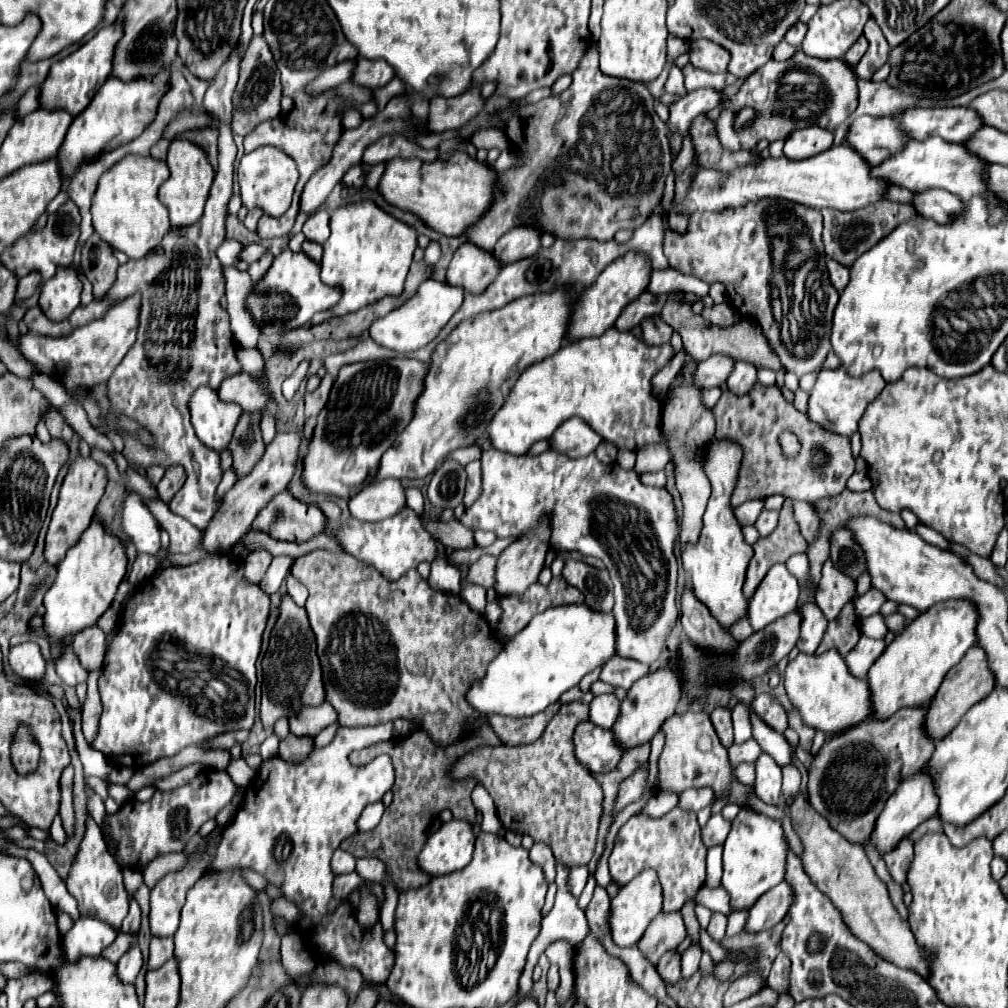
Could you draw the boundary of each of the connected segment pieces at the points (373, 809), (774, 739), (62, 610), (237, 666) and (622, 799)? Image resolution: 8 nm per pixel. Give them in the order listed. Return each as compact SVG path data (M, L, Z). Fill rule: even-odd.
M382 802L368 804L368 806L364 808L364 812L360 814L360 818L358 818L358 830L360 830L360 832L372 830L372 828L380 822L382 812L384 812L384 804L382 804Z
M750 710L750 718L752 718L752 726L754 726L754 740L762 746L764 752L768 752L776 762L778 766L784 766L790 760L790 744L786 742L786 738L778 732L774 732L768 724L764 724L758 716L754 716L754 712Z
M92 522L84 530L78 544L72 546L66 558L58 564L56 580L44 596L44 632L56 642L64 642L68 636L94 626L104 610L112 604L124 574L126 552L122 542L116 536L106 534L98 522Z
M208 554L202 564L188 564L188 566L180 566L180 564L170 564L166 568L162 568L160 572L156 572L146 584L138 586L136 592L130 596L130 600L126 602L124 610L120 612L120 620L118 620L118 632L112 636L108 654L106 654L106 662L104 662L104 670L102 670L102 678L98 678L98 688L100 688L100 698L102 698L102 706L104 712L100 716L100 728L98 734L92 742L92 748L104 752L108 758L112 758L116 764L120 766L146 766L150 762L156 762L158 758L164 756L176 756L182 748L190 746L190 744L202 744L208 742L212 738L216 738L222 732L228 730L250 730L254 724L254 688L256 688L256 660L260 656L260 646L262 646L262 634L264 628L268 624L268 616L270 616L270 596L258 586L252 584L244 578L244 562L236 562L230 560L234 556L230 554ZM226 682L246 682L246 694L236 694L230 692L230 686Z
M638 766L632 776L628 776L626 780L620 782L618 796L614 800L614 814L612 814L612 818L620 810L624 810L628 804L640 800L644 796L644 792L646 792L646 786L648 786L648 766Z

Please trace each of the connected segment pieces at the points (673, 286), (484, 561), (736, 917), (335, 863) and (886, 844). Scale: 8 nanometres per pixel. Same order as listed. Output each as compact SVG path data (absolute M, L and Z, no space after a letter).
M668 268L668 270L652 270L650 272L648 290L654 292L654 294L684 290L684 292L694 292L698 296L706 296L708 284L700 282L696 276L684 276L682 272Z
M482 556L478 562L468 566L466 582L482 586L482 588L492 588L494 586L494 568L496 568L496 558Z
M732 912L728 916L728 928L726 928L726 936L734 936L736 932L740 932L744 928L744 922L746 922L746 912Z
M338 848L338 852L334 852L334 858L332 858L332 870L334 870L334 874L352 872L354 868L356 868L356 858L348 850Z
M918 772L912 778L902 780L902 784L894 790L894 794L886 800L886 806L884 806L882 814L878 816L878 820L874 824L874 830L868 838L868 844L876 848L880 858L884 858L884 854L888 854L916 826L920 826L924 820L934 816L936 808L938 808L938 798L934 796L934 788L930 788L930 780L926 780L926 776L922 776L922 772Z

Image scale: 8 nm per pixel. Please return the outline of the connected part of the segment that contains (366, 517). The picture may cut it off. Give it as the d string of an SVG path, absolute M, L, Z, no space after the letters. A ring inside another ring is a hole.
M382 480L362 488L350 502L354 518L364 522L380 522L406 508L406 488L400 480Z

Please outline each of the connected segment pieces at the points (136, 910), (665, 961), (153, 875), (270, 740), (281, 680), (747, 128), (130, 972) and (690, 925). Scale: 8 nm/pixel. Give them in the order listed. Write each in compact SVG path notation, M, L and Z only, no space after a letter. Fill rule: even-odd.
M130 898L130 912L122 922L122 930L124 932L138 932L140 928L140 906L136 902L136 898Z
M674 948L674 950L668 950L656 964L656 970L660 974L660 978L668 984L668 982L676 982L682 978L682 954Z
M180 852L180 854L166 854L166 856L158 856L154 862L150 862L142 874L144 874L144 882L146 886L154 888L154 884L166 876L168 872L176 872L178 868L182 868L188 860L188 854L186 852Z
M272 734L272 736L268 736L268 738L262 742L262 746L260 746L260 756L266 760L266 758L274 756L276 752L278 752L278 738Z
M286 596L280 604L280 618L272 630L268 652L262 658L262 676L260 718L266 730L272 730L278 718L292 718L302 710L302 706L318 706L326 700L314 632L308 624L306 610L296 606L290 596Z
M796 52L792 58L778 62L778 60L770 60L768 64L764 64L762 68L758 68L756 72L752 72L742 88L724 102L722 114L718 118L718 136L722 140L722 146L726 150L754 150L758 140L766 138L768 142L776 142L776 140L786 140L794 130L804 128L804 126L820 126L826 128L830 132L834 132L834 128L838 124L842 124L854 110L858 104L858 76L854 72L854 68L850 64L846 64L844 60L818 60L818 58L810 58L804 52ZM794 70L796 82L784 82L784 76ZM746 112L748 120L740 120L740 114Z
M134 944L120 960L118 960L118 976L122 982L134 984L140 968L142 968L142 950L138 944Z
M686 900L680 912L682 912L682 916L684 916L684 924L686 924L686 928L688 928L688 934L690 934L692 942L698 942L698 930L700 930L700 924L698 924L698 920L696 920L694 906L696 906L694 900Z

